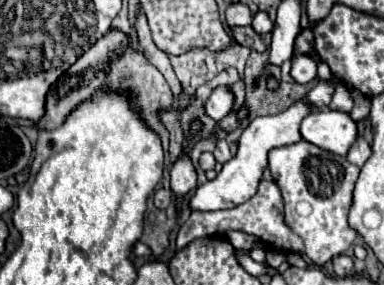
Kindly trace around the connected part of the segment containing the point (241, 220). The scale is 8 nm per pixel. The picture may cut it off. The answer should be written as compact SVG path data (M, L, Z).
M260 181L260 187L258 187L256 195L252 199L248 199L246 203L234 207L234 209L226 209L226 211L192 211L188 221L226 221L228 229L238 229L238 231L244 231L248 235L256 235L258 239L264 241L264 245L268 243L276 251L282 251L282 253L302 253L304 251L302 239L298 235L294 235L290 231L290 227L284 223L284 203L282 203L280 189L274 181Z

